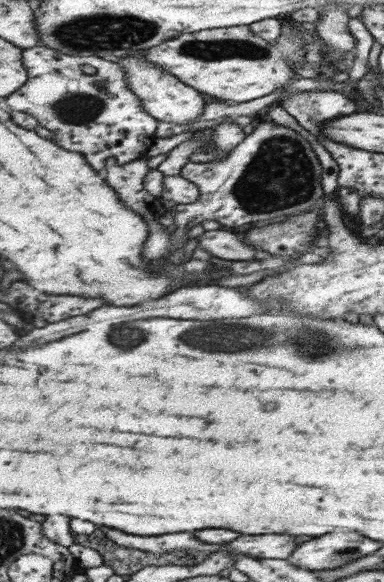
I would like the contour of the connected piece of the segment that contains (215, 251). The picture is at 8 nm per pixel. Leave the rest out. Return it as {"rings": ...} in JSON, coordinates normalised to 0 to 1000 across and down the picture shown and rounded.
{"rings":[[[599,393],[539,397],[513,407],[516,423],[534,428],[560,442],[602,448],[654,448],[677,443],[682,435],[669,435],[659,421],[648,421],[638,409],[628,411]]]}

